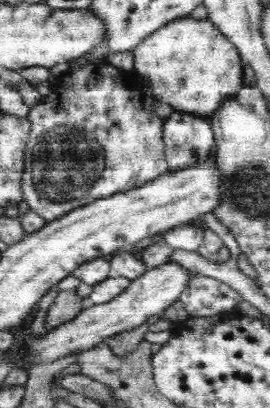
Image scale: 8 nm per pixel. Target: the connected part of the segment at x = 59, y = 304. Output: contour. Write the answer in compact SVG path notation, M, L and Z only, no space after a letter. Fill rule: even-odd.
M62 290L48 309L45 325L51 329L77 317L86 309L86 296L71 290Z

